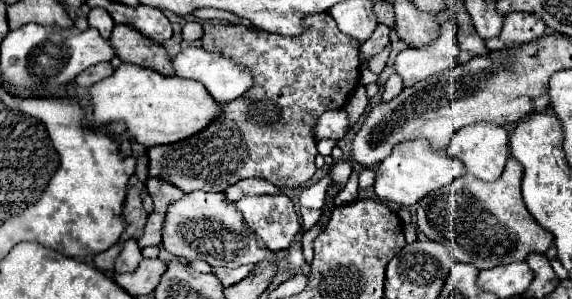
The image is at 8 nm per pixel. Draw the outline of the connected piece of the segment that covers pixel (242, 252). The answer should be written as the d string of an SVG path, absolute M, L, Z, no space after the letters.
M189 192L181 200L169 206L163 228L163 246L173 256L185 258L187 262L203 260L211 266L237 268L243 264L257 264L265 260L265 246L253 230L245 230L245 220L237 214L235 202L227 202L223 192Z

